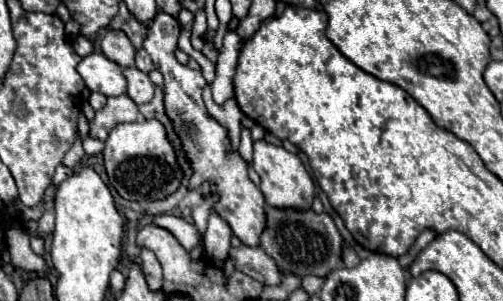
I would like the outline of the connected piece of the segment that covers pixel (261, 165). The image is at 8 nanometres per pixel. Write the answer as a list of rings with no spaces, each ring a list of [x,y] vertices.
[[[256,141],[252,167],[262,179],[260,189],[268,205],[276,205],[276,209],[312,209],[316,187],[298,155],[286,151],[284,147],[274,147],[274,145],[268,145],[266,141]]]

